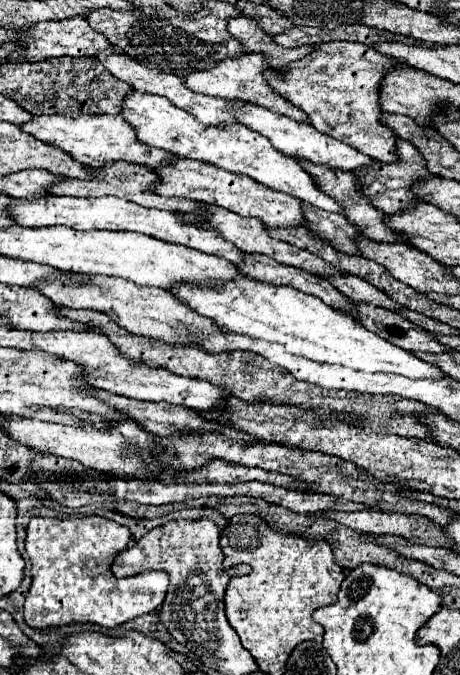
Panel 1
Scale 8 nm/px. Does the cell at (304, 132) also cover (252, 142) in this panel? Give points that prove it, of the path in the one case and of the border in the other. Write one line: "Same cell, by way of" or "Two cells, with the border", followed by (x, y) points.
Two cells, with the border (237, 122), (266, 137), (276, 151), (289, 155), (291, 158), (297, 158)

